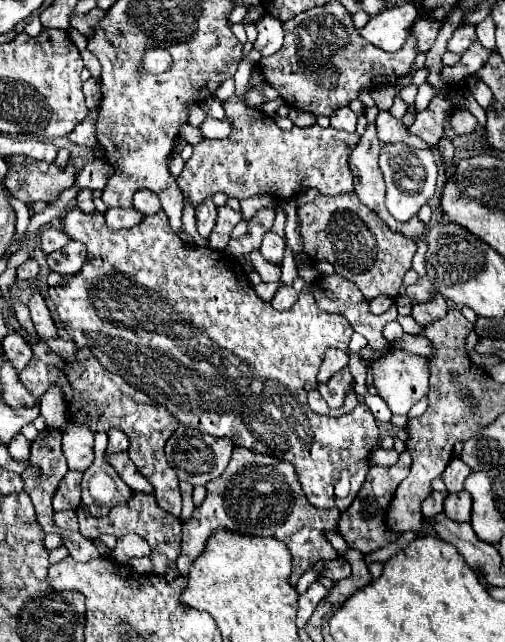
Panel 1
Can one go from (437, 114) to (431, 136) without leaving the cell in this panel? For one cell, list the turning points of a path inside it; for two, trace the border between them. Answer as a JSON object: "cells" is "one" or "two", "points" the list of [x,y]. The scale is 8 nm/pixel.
{"cells":"one","points":[[437,125]]}

